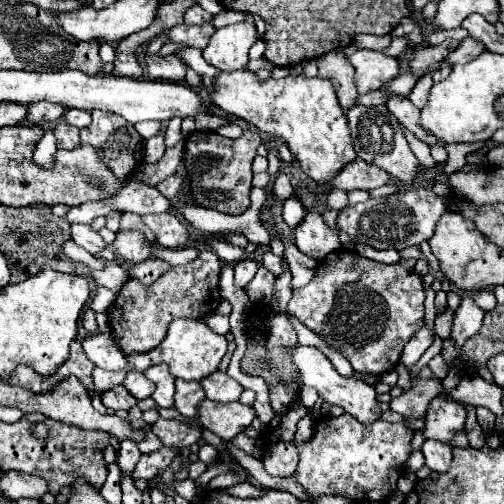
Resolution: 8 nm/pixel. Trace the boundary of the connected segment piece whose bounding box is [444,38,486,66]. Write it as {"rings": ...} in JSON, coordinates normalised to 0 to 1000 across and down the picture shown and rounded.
{"rings":[[[925,75],[925,79],[913,83],[913,91],[909,91],[893,111],[885,111],[881,127],[889,127],[889,131],[925,127],[925,123],[940,119],[948,107],[956,107],[960,99],[964,99],[964,95],[960,95],[956,83],[948,83],[948,79],[940,79],[940,75]]]}

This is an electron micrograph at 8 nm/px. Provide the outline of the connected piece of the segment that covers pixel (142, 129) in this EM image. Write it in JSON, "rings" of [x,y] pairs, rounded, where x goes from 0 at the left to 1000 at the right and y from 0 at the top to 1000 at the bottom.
{"rings":[[[274,242],[270,258],[286,270],[286,274],[302,274],[310,266],[321,262],[321,246],[317,242]]]}

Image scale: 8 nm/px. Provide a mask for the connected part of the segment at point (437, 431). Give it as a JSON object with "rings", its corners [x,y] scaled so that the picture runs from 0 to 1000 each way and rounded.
{"rings":[[[873,786],[849,802],[837,865],[873,877],[893,877],[905,857],[921,853],[921,837],[925,813],[909,798]]]}

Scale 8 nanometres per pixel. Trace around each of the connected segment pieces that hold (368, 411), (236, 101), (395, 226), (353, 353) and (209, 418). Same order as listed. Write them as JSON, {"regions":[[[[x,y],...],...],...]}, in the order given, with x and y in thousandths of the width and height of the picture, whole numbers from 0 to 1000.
{"regions":[[[[591,687],[583,706],[579,706],[591,738],[595,738],[595,754],[603,766],[615,766],[615,770],[627,770],[635,790],[643,790],[647,798],[655,802],[667,802],[667,806],[679,806],[683,817],[690,817],[694,825],[702,825],[710,837],[718,841],[734,841],[742,833],[750,833],[758,825],[758,813],[750,806],[750,794],[746,794],[746,774],[742,766],[718,758],[718,754],[706,754],[702,746],[698,750],[687,750],[687,746],[675,746],[667,738],[667,730],[655,722],[655,714],[631,694],[631,690],[615,690],[615,687]]],[[[433,143],[421,167],[425,179],[417,194],[433,214],[504,246],[532,270],[567,282],[607,349],[627,365],[647,369],[675,333],[706,313],[687,226],[671,206],[655,159],[631,151],[603,155],[595,147],[524,163],[504,143]]],[[[837,369],[786,381],[762,393],[734,393],[702,409],[687,409],[675,417],[667,444],[679,460],[694,468],[702,484],[730,484],[746,496],[798,496],[806,488],[833,488],[841,476],[853,476],[861,464],[861,448],[881,421],[881,393],[861,385],[853,369]]],[[[675,492],[635,520],[627,548],[603,571],[583,575],[571,619],[583,623],[619,659],[627,659],[639,675],[647,675],[659,690],[667,690],[706,738],[754,746],[786,730],[802,683],[841,643],[841,563],[833,544],[821,536],[821,524],[825,516],[817,512],[798,512],[786,524],[754,524],[710,508],[706,500],[679,500]]],[[[409,790],[409,794],[401,794],[401,802],[393,802],[397,845],[413,849],[429,865],[437,865],[444,877],[460,873],[504,829],[508,829],[508,813],[500,806],[484,806],[476,798],[437,802],[437,798],[421,798]]]]}

